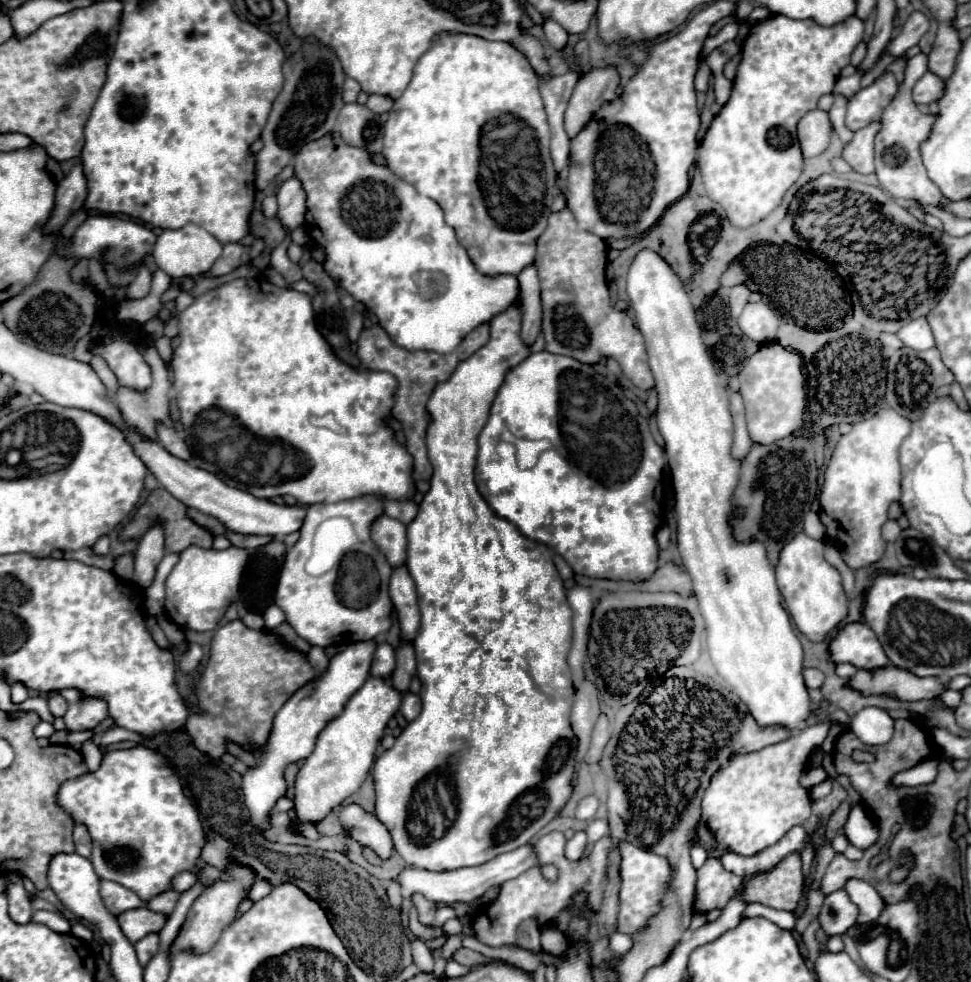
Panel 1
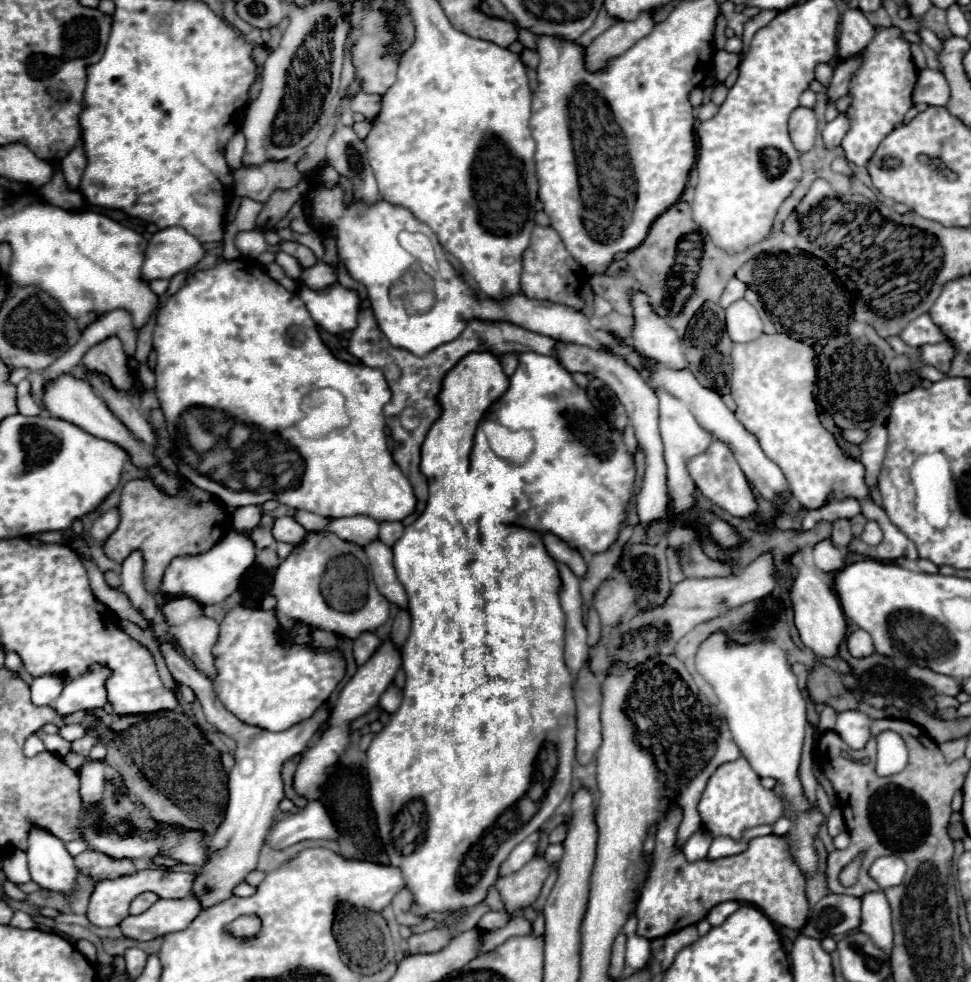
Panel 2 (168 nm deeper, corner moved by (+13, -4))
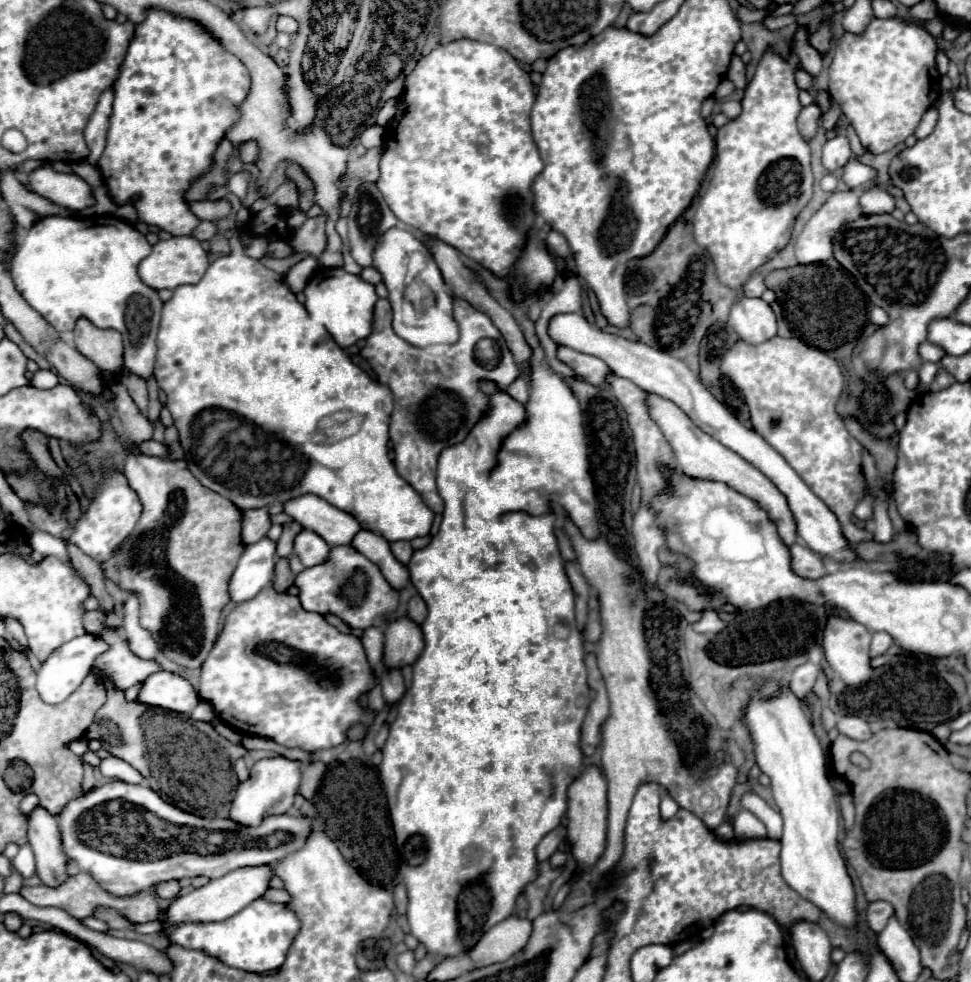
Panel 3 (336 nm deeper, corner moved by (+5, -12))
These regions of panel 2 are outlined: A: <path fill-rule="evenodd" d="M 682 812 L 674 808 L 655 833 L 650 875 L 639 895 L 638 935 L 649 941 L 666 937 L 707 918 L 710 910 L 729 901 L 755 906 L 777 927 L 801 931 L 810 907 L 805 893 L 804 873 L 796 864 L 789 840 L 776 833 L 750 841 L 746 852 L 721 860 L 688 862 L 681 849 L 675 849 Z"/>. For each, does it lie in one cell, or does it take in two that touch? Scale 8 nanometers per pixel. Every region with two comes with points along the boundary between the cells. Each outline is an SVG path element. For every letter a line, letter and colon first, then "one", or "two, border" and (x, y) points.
A: one

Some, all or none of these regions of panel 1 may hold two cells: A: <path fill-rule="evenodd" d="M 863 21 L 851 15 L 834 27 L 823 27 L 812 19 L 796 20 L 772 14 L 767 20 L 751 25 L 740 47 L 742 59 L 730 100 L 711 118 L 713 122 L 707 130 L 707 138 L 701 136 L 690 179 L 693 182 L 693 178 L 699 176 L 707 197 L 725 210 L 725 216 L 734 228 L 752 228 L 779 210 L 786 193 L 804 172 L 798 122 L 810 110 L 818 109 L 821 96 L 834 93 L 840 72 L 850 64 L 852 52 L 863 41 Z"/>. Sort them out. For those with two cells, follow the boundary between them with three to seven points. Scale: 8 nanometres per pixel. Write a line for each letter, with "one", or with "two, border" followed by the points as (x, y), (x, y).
A: one

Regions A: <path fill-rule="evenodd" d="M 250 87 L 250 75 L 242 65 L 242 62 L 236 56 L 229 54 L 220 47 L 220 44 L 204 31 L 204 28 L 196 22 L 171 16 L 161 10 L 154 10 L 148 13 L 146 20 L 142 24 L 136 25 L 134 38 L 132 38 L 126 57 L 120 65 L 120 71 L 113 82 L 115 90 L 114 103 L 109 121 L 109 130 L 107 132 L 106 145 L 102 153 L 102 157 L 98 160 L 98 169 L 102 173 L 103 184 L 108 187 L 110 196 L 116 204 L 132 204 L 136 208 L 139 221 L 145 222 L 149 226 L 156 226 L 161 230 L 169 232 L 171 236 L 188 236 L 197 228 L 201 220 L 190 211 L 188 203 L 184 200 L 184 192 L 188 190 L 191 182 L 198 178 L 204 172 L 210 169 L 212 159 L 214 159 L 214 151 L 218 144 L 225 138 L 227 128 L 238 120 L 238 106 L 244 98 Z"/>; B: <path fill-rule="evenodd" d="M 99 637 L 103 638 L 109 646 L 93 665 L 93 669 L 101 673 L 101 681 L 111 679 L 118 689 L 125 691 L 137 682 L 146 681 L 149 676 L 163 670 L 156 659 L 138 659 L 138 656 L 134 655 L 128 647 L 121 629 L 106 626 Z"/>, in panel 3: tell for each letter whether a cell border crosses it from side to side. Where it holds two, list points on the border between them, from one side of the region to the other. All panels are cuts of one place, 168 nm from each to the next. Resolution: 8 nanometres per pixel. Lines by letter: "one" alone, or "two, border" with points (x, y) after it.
A: one
B: one

